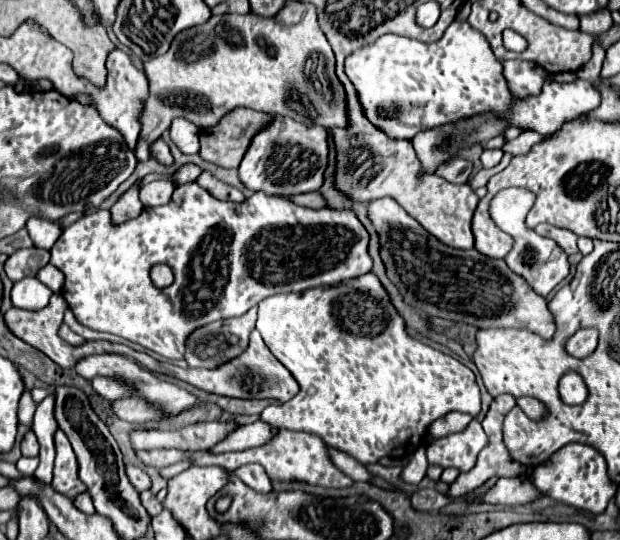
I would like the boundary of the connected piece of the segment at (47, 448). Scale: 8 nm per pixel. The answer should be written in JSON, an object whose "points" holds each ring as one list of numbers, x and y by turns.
{"points":[[48,394,36,408,32,432,40,442,40,466,34,476,42,482,52,482,52,466,54,466,54,432,58,430,54,418,54,394]]}

